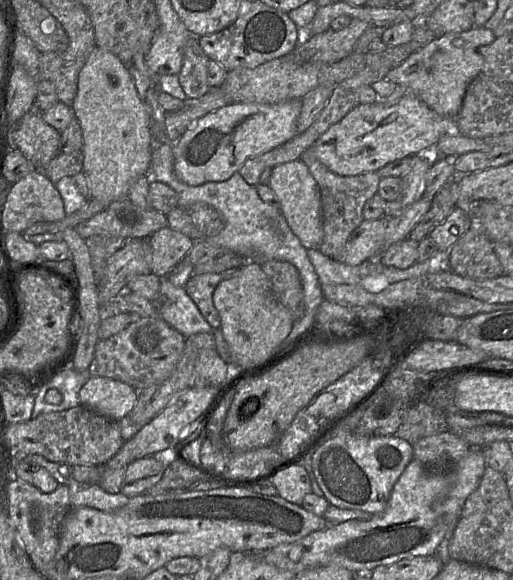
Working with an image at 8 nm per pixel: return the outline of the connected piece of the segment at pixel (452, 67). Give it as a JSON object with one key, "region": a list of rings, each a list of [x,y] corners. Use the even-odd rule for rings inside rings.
{"region":[[[473,27],[467,31],[438,36],[421,49],[413,52],[400,65],[389,70],[385,80],[408,87],[431,109],[442,116],[457,117],[469,84],[480,73],[484,57],[480,49],[497,37],[486,27]]]}

